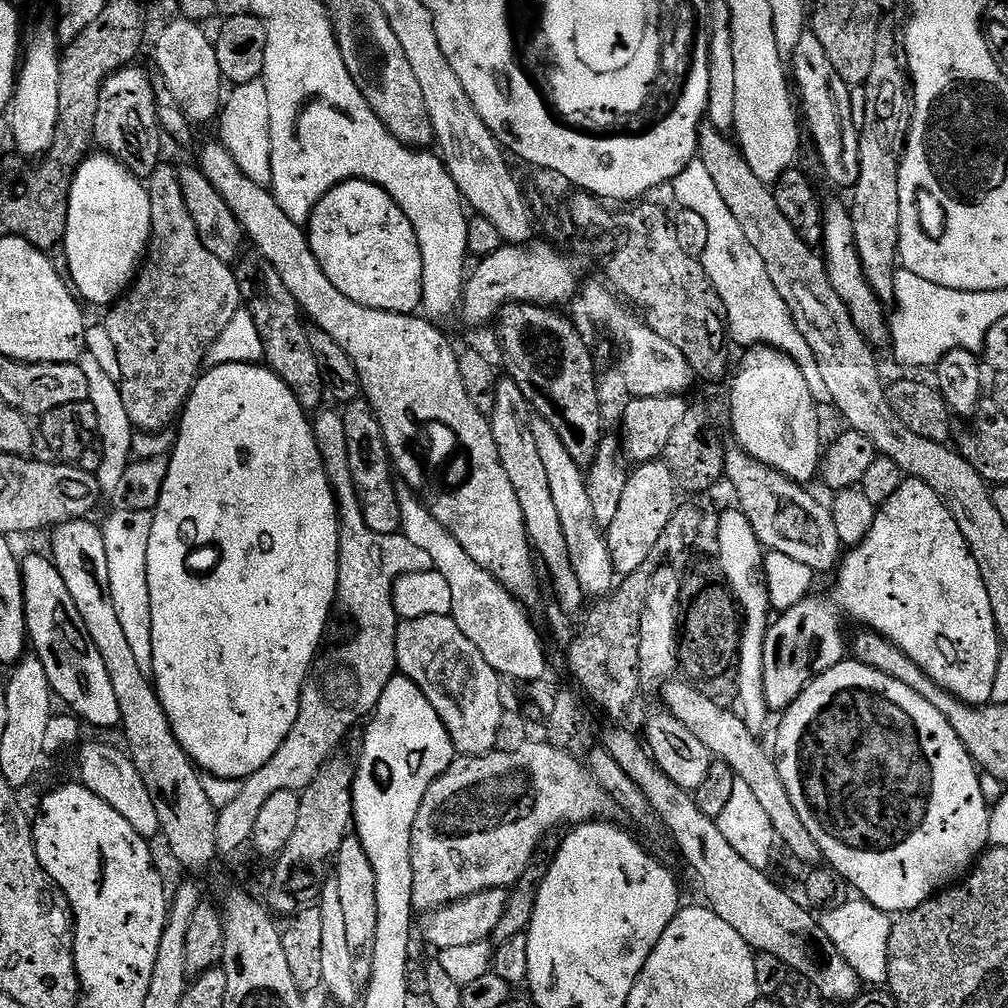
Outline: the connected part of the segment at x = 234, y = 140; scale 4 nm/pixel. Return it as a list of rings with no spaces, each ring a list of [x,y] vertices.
[[[263,79],[254,82],[246,82],[245,84],[235,85],[231,89],[232,93],[227,93],[226,99],[223,101],[218,117],[218,125],[220,124],[219,143],[226,146],[226,150],[230,150],[230,154],[234,158],[234,162],[238,162],[238,170],[242,170],[242,174],[246,174],[246,178],[250,178],[250,182],[256,182],[265,186],[271,185],[272,171],[270,170],[270,94],[266,94],[266,86]]]

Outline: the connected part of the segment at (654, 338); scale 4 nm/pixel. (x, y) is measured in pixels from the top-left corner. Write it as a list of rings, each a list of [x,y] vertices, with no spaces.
[[[592,280],[579,289],[574,305],[592,324],[613,332],[620,339],[624,353],[620,356],[620,376],[624,379],[624,388],[629,397],[658,398],[659,396],[684,396],[697,383],[690,362],[686,362],[686,354],[678,350],[666,338],[654,334],[650,326],[635,311],[627,312],[625,305],[618,299],[617,293],[611,287]]]

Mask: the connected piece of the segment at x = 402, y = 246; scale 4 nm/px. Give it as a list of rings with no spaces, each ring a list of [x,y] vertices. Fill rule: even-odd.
[[[346,180],[343,184],[339,184],[338,187],[332,188],[314,206],[312,217],[308,219],[306,225],[306,231],[310,242],[310,250],[314,254],[314,258],[318,258],[318,266],[322,266],[322,270],[326,270],[326,278],[330,278],[332,285],[338,290],[342,290],[342,294],[346,294],[346,298],[350,298],[350,302],[358,302],[358,306],[366,306],[370,310],[397,312],[403,316],[415,313],[421,307],[422,250],[418,246],[414,226],[410,226],[410,218],[406,218],[406,214],[398,206],[396,199],[386,190],[379,188],[377,184],[371,184],[369,180]]]

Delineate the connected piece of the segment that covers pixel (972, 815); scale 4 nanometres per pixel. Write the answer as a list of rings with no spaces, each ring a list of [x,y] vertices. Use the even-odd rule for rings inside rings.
[[[845,658],[826,670],[807,684],[798,694],[798,698],[782,714],[784,720],[776,732],[776,748],[774,759],[778,766],[778,774],[782,774],[782,786],[786,786],[786,794],[790,794],[790,802],[794,802],[794,810],[798,810],[798,818],[802,818],[802,826],[810,830],[810,838],[820,848],[820,855],[836,871],[842,874],[853,889],[856,888],[861,897],[878,910],[889,914],[903,914],[922,906],[937,892],[959,881],[980,859],[989,847],[990,805],[982,796],[978,765],[972,755],[962,746],[958,734],[954,734],[954,726],[922,698],[910,686],[898,682],[898,678],[890,678],[890,674],[882,674],[882,670],[874,670],[861,664],[855,658]]]

